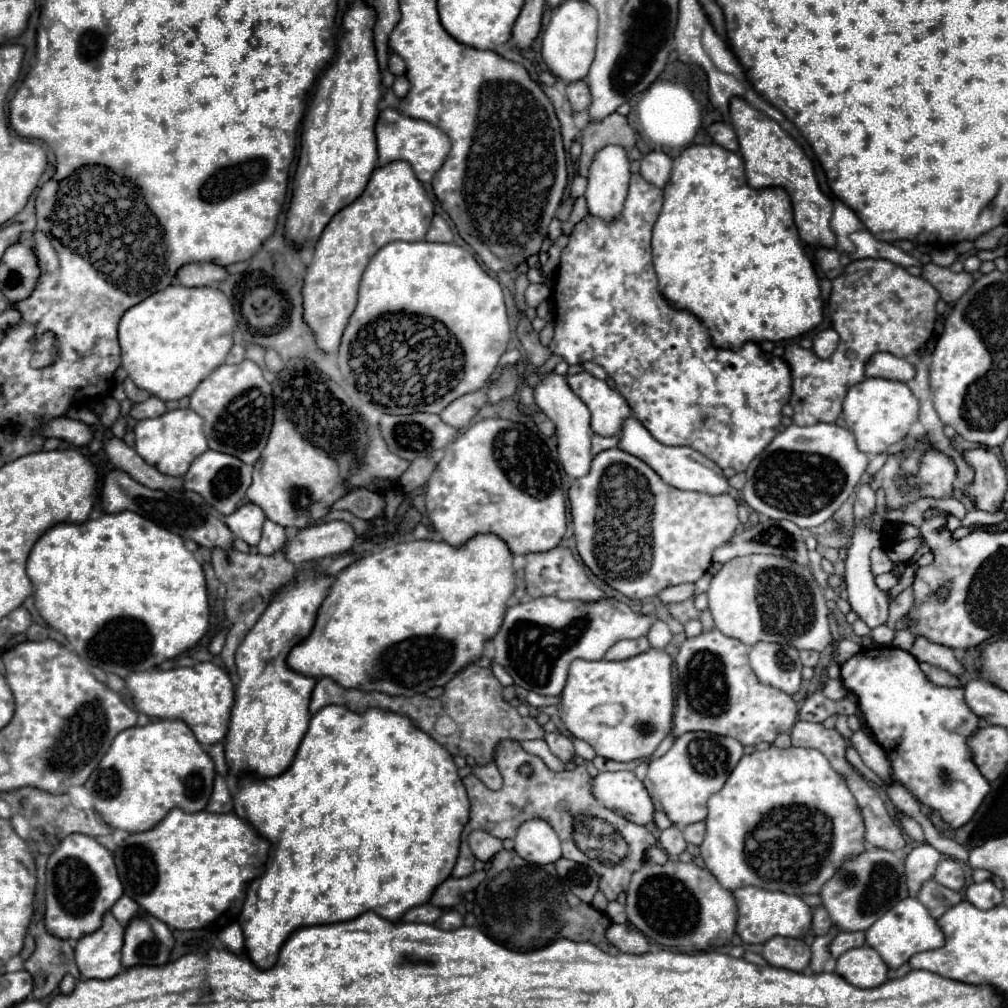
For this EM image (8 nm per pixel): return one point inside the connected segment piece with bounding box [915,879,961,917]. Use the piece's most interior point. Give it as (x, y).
(936, 898)

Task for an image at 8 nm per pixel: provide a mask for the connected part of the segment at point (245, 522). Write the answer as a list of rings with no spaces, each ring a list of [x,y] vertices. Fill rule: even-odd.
[[[247,503],[247,505],[241,505],[229,517],[225,517],[225,523],[229,525],[235,537],[243,539],[249,545],[257,545],[261,539],[263,523],[265,523],[265,513],[259,505]]]

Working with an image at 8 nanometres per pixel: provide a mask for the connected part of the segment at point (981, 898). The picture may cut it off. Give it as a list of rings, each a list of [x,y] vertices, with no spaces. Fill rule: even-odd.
[[[983,881],[983,883],[973,883],[967,887],[965,897],[969,903],[973,903],[979,909],[991,909],[995,905],[1001,905],[1003,893],[993,885],[993,881]]]

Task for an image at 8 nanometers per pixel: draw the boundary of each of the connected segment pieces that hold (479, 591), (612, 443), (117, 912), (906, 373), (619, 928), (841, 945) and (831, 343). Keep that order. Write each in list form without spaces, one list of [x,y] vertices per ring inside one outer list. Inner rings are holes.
[[[477,535],[473,539],[469,539],[463,547],[455,549],[445,541],[407,541],[407,543],[395,543],[389,547],[383,547],[381,551],[361,557],[359,561],[355,561],[353,565],[349,565],[347,569],[343,569],[337,577],[335,583],[331,585],[325,601],[321,603],[319,611],[317,611],[317,619],[313,625],[313,631],[307,635],[307,639],[299,641],[287,655],[287,665],[307,677],[313,679],[321,679],[321,677],[331,677],[333,681],[337,681],[341,687],[345,689],[361,689],[361,691],[381,691],[385,695],[403,695],[403,697],[413,697],[417,693],[425,693],[431,687],[443,687],[447,685],[463,667],[475,663],[481,653],[485,643],[497,633],[497,629],[501,627],[505,609],[507,609],[507,599],[511,597],[513,589],[515,589],[515,571],[513,571],[513,555],[509,553],[509,547],[497,537],[497,535]]]
[[[593,435],[593,453],[601,453],[605,449],[617,447],[619,445],[619,437],[601,437],[601,435]]]
[[[123,895],[123,897],[113,905],[111,913],[117,917],[117,921],[119,921],[121,925],[127,925],[127,923],[139,913],[139,905],[137,905],[131,897]]]
[[[877,353],[869,359],[867,363],[867,377],[881,377],[881,379],[891,379],[891,381],[901,381],[907,383],[915,377],[915,367],[901,357],[895,357],[891,353]]]
[[[613,923],[607,929],[607,939],[609,939],[611,945],[615,945],[623,953],[645,955],[649,951],[649,943],[647,943],[645,935],[629,923],[625,923],[625,925],[615,925]]]
[[[841,931],[831,943],[831,955],[837,959],[845,951],[855,949],[855,947],[863,947],[863,945],[865,945],[865,933],[863,931],[853,931],[853,933]]]
[[[823,329],[813,337],[813,351],[819,359],[829,359],[837,349],[839,335],[833,329]]]

